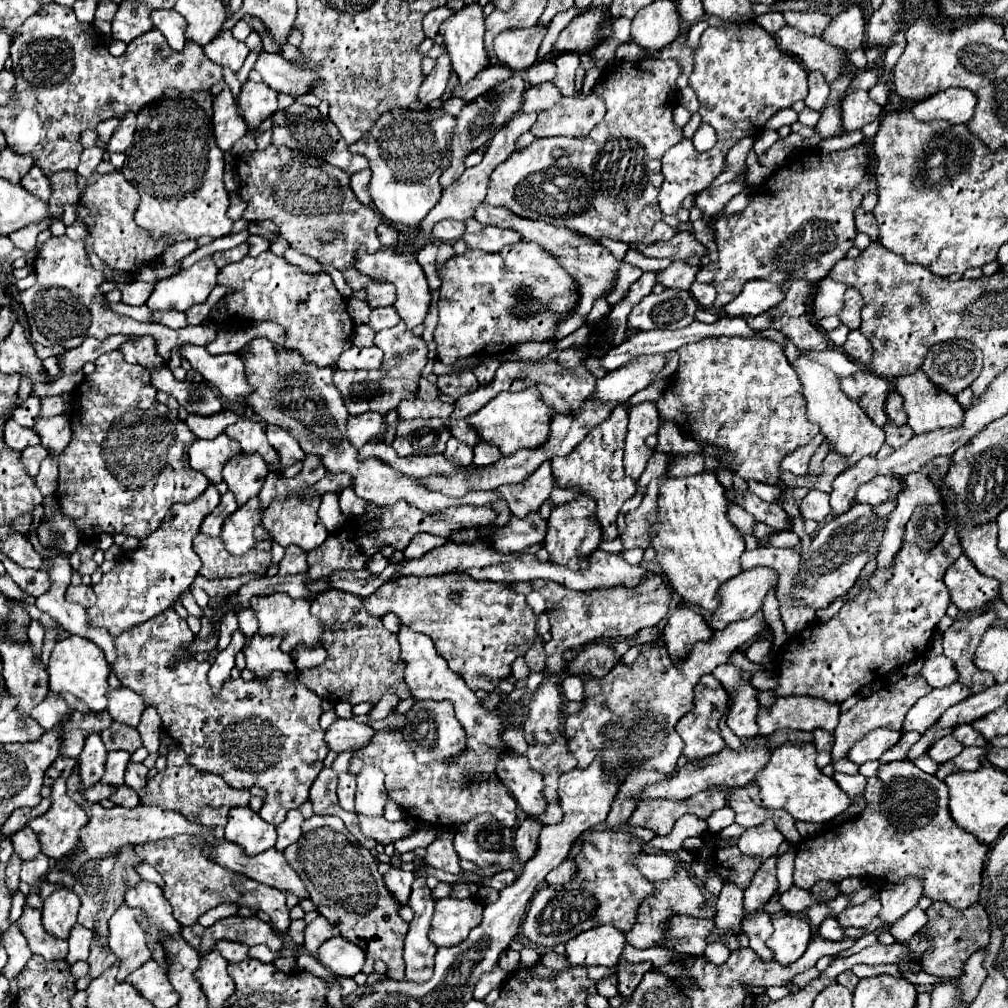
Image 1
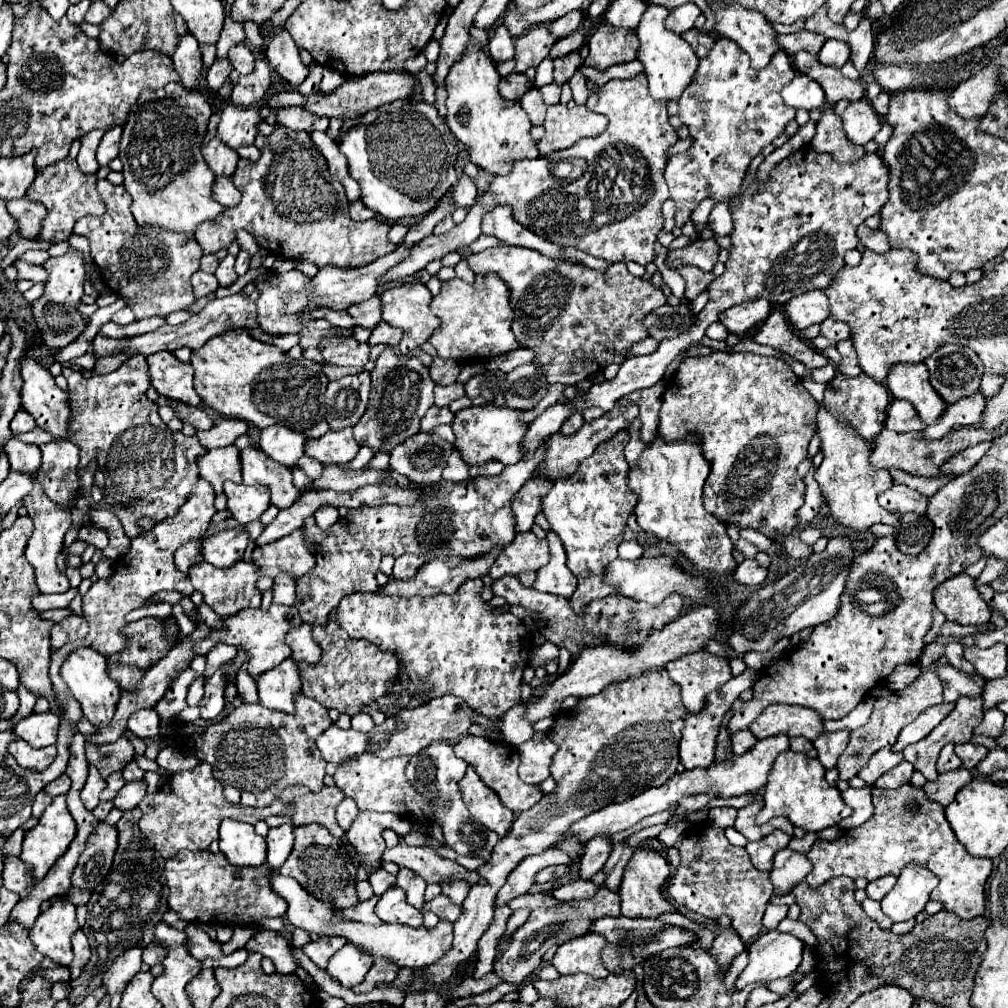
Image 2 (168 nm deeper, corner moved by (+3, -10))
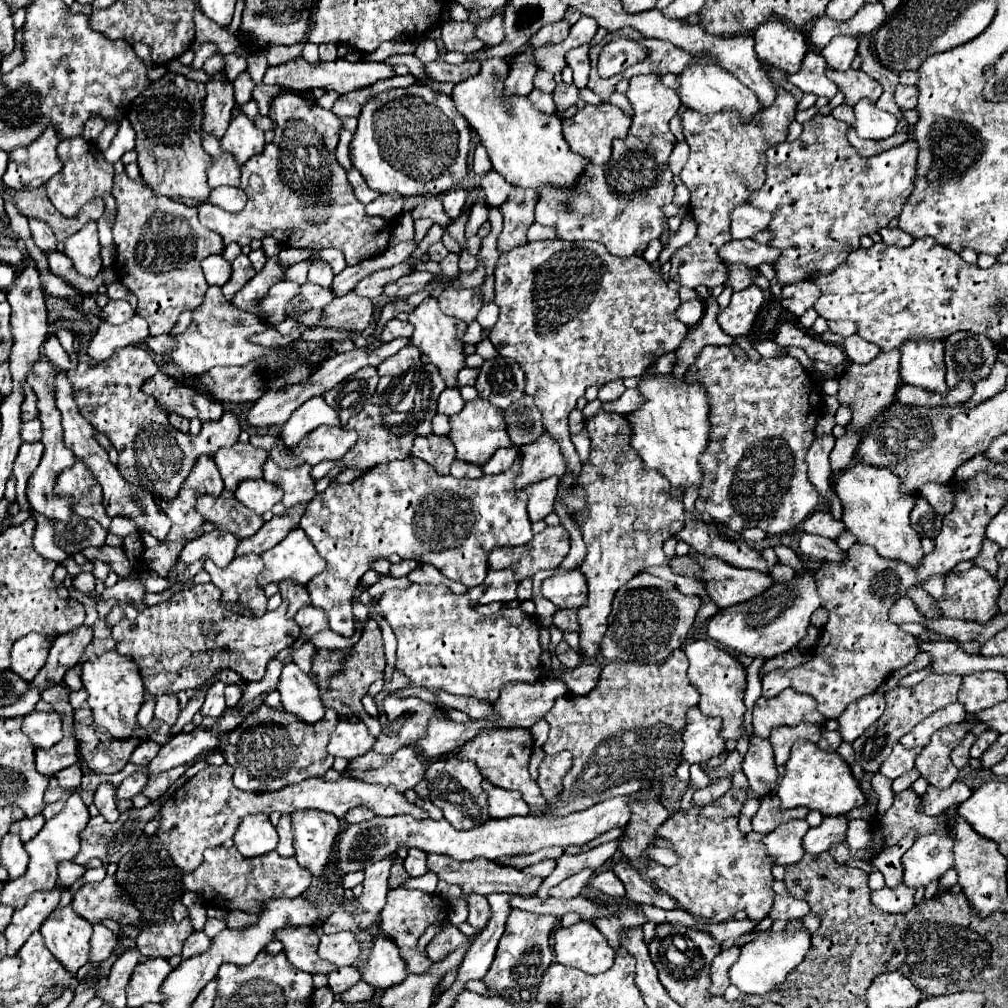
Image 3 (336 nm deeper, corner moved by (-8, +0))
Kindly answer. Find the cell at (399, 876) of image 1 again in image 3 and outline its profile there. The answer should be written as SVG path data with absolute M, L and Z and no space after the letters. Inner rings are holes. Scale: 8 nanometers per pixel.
M390 889L388 891L388 903L382 911L382 931L388 939L392 939L398 949L400 957L406 963L408 973L426 973L434 963L426 955L426 951L418 951L418 939L430 925L448 925L448 903L442 901L438 895L430 895L416 889Z

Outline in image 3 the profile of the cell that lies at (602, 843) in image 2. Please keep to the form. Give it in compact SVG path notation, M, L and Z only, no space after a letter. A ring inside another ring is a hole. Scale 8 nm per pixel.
M584 869L582 873L570 877L570 879L564 879L560 885L552 887L550 889L550 897L556 897L556 899L572 899L576 895L582 893L582 887L588 883L588 879L594 875L592 869Z

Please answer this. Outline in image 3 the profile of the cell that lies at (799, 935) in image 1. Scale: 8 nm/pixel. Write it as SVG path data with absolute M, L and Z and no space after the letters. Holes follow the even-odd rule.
M770 931L756 935L750 943L746 943L742 947L740 957L736 959L734 967L730 967L730 981L732 985L736 985L742 993L750 993L750 995L764 995L770 989L774 989L778 983L782 983L786 979L786 975L798 965L802 963L804 955L810 949L810 933L808 931L798 931L792 935L776 933L770 935Z

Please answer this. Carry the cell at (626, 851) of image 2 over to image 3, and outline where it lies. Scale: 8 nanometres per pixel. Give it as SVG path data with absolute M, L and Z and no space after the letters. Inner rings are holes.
M618 863L614 873L626 887L626 899L634 903L644 903L644 905L654 905L660 909L676 909L676 901L670 899L670 895L654 891L650 883L646 883L636 869L632 869L628 863Z

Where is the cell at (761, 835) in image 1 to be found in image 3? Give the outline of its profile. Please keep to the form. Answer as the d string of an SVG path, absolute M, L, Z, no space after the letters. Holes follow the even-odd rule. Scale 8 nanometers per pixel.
M794 819L788 823L782 823L778 829L768 833L762 843L768 849L768 855L774 859L778 865L794 865L798 859L804 857L804 847L802 847L802 837L810 825L804 819Z

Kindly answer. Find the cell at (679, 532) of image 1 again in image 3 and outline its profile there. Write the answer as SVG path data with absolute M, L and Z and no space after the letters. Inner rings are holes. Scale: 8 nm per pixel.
M656 361L648 365L646 373L642 375L644 381L638 383L638 391L644 397L644 403L626 415L632 429L630 445L638 451L646 469L662 473L670 483L680 483L680 487L672 489L672 495L676 495L676 489L686 491L686 487L702 483L702 469L698 467L698 459L706 449L710 429L706 393L700 381L688 383L684 379L676 379L672 373L654 373L654 363Z

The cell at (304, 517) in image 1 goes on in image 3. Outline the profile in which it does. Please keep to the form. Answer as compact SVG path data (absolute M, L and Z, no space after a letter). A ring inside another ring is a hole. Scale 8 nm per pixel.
M300 527L292 529L286 539L266 551L262 561L266 569L258 579L260 587L266 587L268 583L280 583L284 579L290 579L296 585L306 585L326 567L326 561L318 555L312 541Z

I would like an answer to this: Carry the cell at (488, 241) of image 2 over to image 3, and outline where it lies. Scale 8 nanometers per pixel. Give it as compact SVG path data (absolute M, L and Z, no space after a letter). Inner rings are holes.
M534 222L527 231L527 239L529 242L554 240L556 238L557 234L554 228L543 226L537 222Z

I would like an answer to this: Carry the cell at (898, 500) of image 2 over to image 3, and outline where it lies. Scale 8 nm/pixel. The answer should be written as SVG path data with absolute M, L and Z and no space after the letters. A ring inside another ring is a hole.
M926 483L926 487L922 487L920 497L924 497L932 509L938 515L946 515L954 509L954 491L950 485L938 485L938 483Z

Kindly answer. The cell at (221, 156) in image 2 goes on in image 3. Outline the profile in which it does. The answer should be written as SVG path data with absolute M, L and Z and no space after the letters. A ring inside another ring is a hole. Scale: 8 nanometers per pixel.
M212 135L202 139L204 143L204 151L212 157L212 165L208 167L208 185L220 187L220 185L230 185L230 187L240 187L240 167L238 163L234 163L234 159L230 159L230 155L226 155L220 149L218 139L214 139Z

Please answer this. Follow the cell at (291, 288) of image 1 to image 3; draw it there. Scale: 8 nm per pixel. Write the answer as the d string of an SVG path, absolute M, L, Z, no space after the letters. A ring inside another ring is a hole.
M318 261L318 263L314 263L314 265L310 267L308 279L312 279L314 283L320 283L320 285L324 285L324 287L328 287L328 285L332 283L332 279L334 279L332 267L330 267L326 261Z

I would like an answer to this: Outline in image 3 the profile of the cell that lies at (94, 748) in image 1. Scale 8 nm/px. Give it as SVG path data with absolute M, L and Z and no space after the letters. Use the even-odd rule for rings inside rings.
M102 783L98 789L96 789L96 797L94 797L94 805L98 807L100 815L108 821L108 823L114 823L118 821L120 813L116 809L116 803L114 803L114 787L108 785L108 783Z

